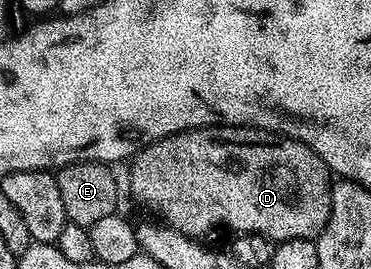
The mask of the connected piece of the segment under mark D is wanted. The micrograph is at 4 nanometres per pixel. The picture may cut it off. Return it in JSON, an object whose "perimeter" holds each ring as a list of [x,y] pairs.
{"perimeter":[[[211,126],[173,132],[162,140],[145,145],[129,161],[128,182],[138,182],[138,188],[152,188],[152,202],[162,204],[164,214],[157,216],[167,228],[189,238],[210,236],[223,228],[229,234],[263,236],[275,242],[284,240],[314,240],[324,230],[330,217],[332,173],[314,149],[292,136],[266,132],[249,126]]]}

